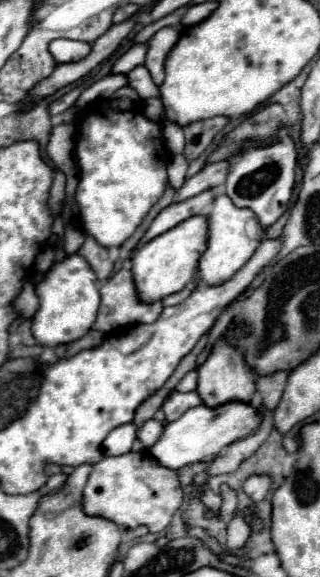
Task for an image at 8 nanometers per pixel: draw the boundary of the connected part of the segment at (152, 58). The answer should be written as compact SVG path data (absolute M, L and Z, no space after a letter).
M175 27L161 29L159 33L155 33L149 39L149 53L147 53L147 59L145 59L145 67L149 69L155 85L163 83L163 77L165 77L163 61L165 61L165 55L169 53L169 49L175 45L177 39L179 39L179 31Z

